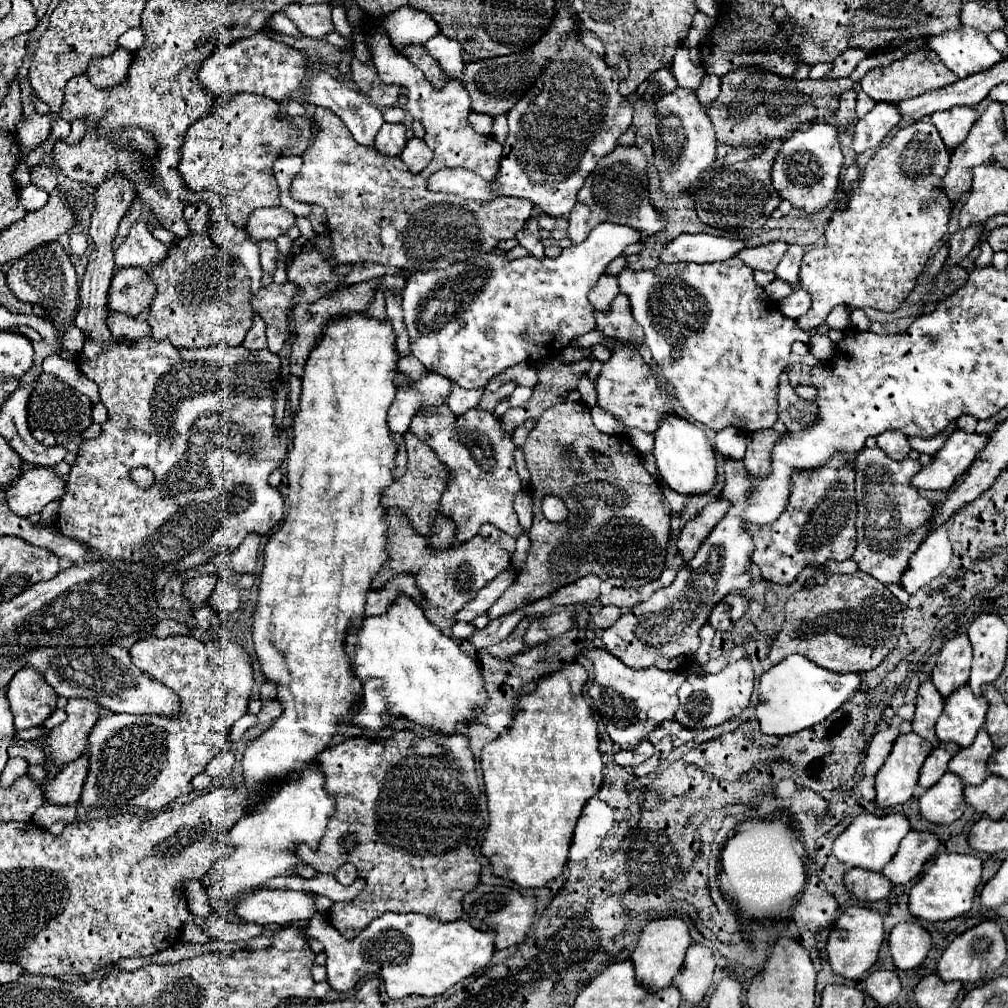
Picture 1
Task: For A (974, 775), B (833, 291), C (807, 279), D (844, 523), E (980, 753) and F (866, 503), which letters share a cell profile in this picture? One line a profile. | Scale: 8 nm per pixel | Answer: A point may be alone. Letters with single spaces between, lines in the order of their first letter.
A E
B C
D
F

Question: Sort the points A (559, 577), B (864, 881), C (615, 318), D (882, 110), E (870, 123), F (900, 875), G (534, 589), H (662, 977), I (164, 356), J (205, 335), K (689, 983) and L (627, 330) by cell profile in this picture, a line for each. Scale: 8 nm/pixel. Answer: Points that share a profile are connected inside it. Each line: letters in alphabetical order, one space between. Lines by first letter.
A G
B
C L
D E
F
H
I
J
K

